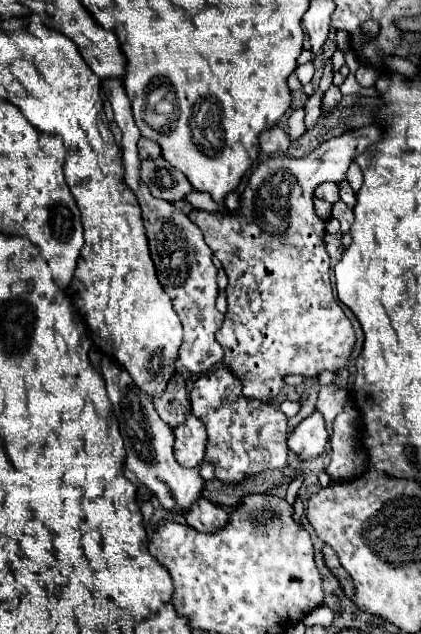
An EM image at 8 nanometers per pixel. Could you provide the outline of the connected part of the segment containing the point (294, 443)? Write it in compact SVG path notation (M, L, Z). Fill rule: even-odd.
M316 411L306 417L288 437L288 451L296 453L300 459L314 459L326 451L330 441L330 433L326 431L326 423L322 415Z

